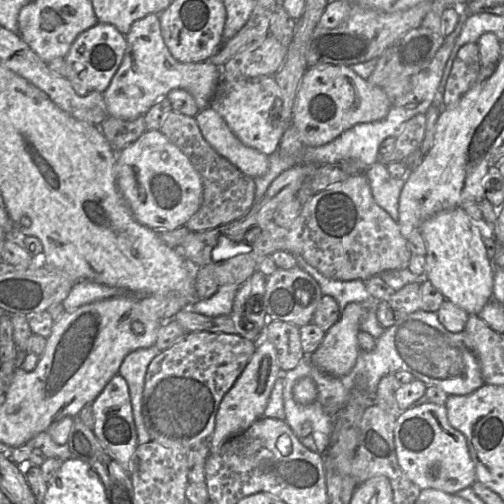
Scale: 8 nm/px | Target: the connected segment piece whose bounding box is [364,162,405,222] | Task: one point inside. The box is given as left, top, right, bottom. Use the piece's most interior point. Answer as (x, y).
(386, 189)

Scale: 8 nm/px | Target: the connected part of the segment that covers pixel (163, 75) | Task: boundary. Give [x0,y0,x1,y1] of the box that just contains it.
[102,14,222,120]

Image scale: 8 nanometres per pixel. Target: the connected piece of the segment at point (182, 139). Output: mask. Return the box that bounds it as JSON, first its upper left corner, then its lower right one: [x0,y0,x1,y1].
[159,111,255,232]

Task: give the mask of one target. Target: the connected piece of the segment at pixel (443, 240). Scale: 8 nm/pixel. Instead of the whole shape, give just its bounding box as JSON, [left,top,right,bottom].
[420,207,493,315]

